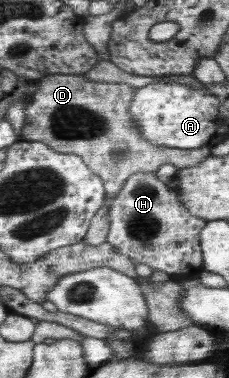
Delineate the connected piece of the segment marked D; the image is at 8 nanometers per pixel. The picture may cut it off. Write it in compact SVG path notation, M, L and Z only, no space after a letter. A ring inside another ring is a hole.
M99 60L92 69L89 69L83 75L52 74L51 76L43 77L37 81L37 90L30 97L29 103L25 108L25 122L21 130L22 139L44 142L50 149L56 150L58 153L78 155L92 171L102 178L106 200L104 200L102 207L93 215L89 230L83 237L83 240L88 245L102 245L102 243L107 241L111 224L107 201L113 198L120 191L120 188L123 188L122 184L126 181L127 177L136 172L155 172L160 165L166 165L166 163L175 165L180 169L192 167L193 165L198 165L211 155L211 148L208 147L198 149L169 148L149 144L149 141L143 138L137 123L133 120L132 114L129 114L129 107L134 99L135 91L152 83L154 79L156 79L156 76L144 77L144 75L132 75L132 73L122 71L120 67L116 67L110 61Z

